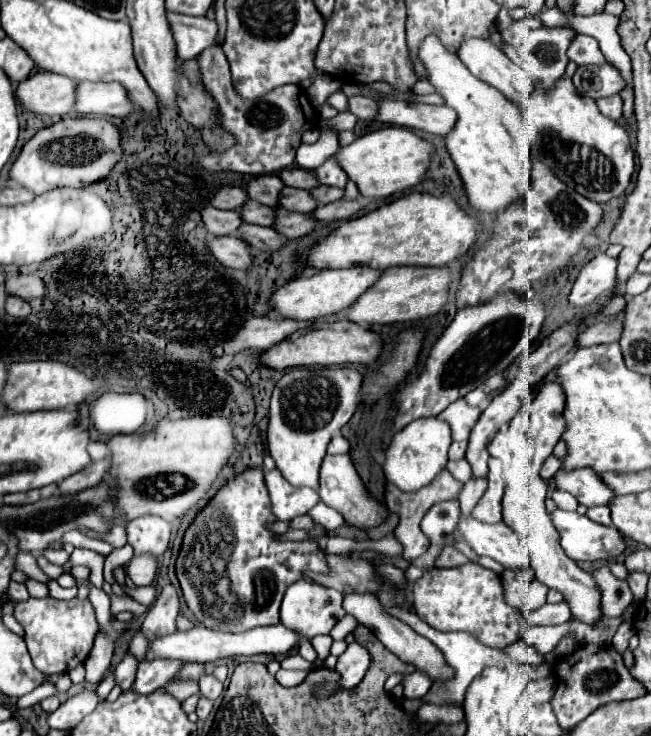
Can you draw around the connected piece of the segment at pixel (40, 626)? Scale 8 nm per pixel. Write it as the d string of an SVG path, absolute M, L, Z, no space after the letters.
M30 597L14 605L14 617L24 627L24 641L28 645L34 667L44 675L68 673L70 669L82 665L98 633L92 603L88 599L78 597L72 601L56 601L52 597Z

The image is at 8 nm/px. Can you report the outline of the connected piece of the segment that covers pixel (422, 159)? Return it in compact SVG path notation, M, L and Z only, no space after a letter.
M384 127L358 137L346 147L340 147L336 159L340 159L348 177L358 185L362 197L390 197L418 185L426 177L434 151L436 149L430 141L418 137L410 129Z

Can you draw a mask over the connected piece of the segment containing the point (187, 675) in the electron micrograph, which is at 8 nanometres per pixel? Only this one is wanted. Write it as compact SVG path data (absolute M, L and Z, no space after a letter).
M182 663L180 671L176 673L174 679L192 679L192 681L200 681L202 675L206 675L204 663Z

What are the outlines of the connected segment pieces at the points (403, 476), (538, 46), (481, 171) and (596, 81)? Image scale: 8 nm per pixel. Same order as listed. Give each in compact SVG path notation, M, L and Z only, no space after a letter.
M416 419L416 423L410 423L408 427L404 427L404 431L398 431L392 447L388 447L388 455L382 465L386 481L408 493L430 485L448 463L450 443L452 437L448 431L448 423L440 423L440 419Z
M542 27L530 31L520 49L522 67L544 87L550 87L566 69L566 49L574 37L572 29Z
M428 35L420 41L416 57L426 71L426 81L444 99L444 105L458 113L454 129L446 135L446 147L464 181L470 205L480 213L496 213L526 195L532 161L530 147L522 135L518 107L498 89L474 77L436 35Z
M580 65L572 77L576 89L584 97L600 99L616 95L624 89L624 79L612 65Z

